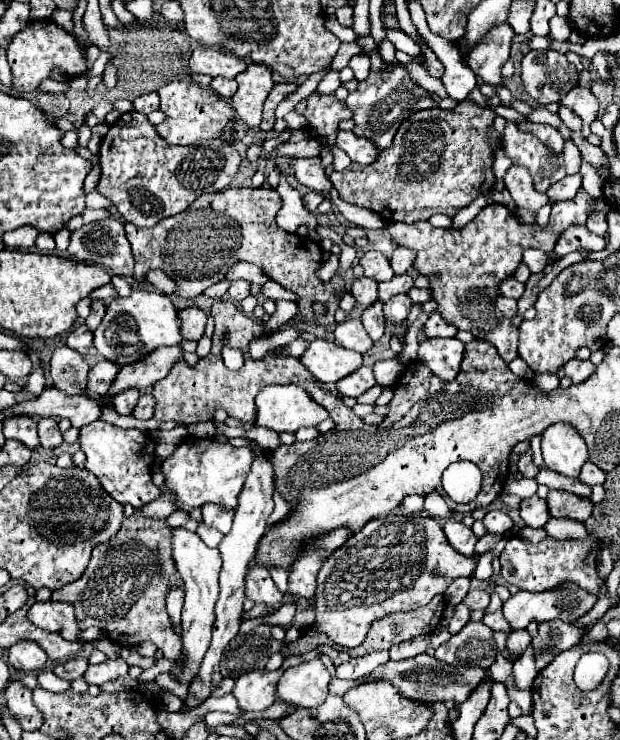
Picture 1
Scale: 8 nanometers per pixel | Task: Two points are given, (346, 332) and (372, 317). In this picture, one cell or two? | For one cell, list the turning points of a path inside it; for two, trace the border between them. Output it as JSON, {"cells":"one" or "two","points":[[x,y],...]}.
{"cells":"two","points":[[361,319],[362,324],[364,325],[366,332],[368,333],[368,336],[375,343]]}

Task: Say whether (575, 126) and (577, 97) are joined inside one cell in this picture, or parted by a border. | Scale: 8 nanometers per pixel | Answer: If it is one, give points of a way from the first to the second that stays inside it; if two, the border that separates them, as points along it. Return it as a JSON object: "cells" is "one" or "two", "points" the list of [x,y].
{"cells":"two","points":[[560,106],[565,106],[566,108],[573,110],[578,116],[580,116],[580,118],[583,120],[583,127]]}

